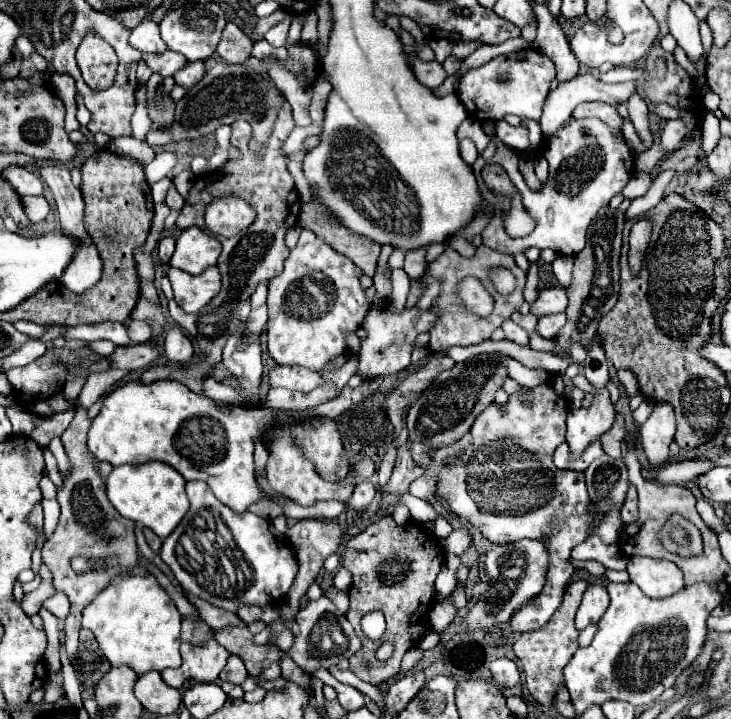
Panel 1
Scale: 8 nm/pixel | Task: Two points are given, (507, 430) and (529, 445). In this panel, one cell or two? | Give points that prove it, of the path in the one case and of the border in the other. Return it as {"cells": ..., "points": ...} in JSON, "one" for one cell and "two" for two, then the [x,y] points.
{"cells":"one","points":[[520,434]]}

